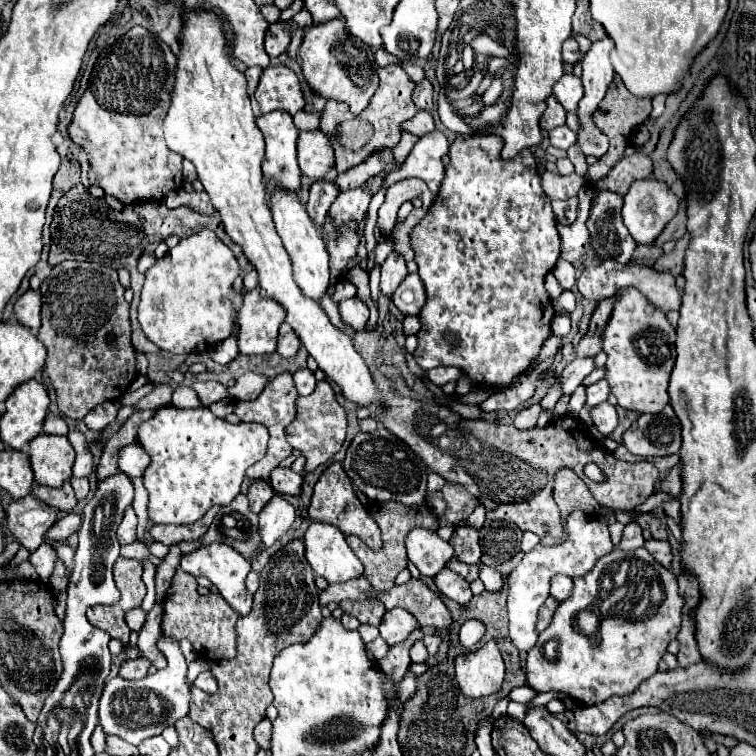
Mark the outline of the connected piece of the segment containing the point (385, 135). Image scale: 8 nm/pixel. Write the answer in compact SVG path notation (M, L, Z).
M385 66L385 68L379 68L379 88L377 88L377 92L375 92L373 98L371 98L371 106L365 108L365 110L359 114L359 118L363 118L363 120L367 120L369 124L373 124L373 128L375 128L373 142L371 142L371 146L365 148L365 156L363 156L363 158L359 156L357 160L355 160L355 158L347 158L349 154L337 148L337 150L335 150L335 154L337 154L337 164L335 164L337 174L343 174L345 170L349 170L349 168L361 164L361 162L369 156L369 152L377 152L377 150L383 150L383 148L395 148L395 146L397 146L397 142L401 140L399 124L401 124L403 120L409 120L409 118L413 118L413 116L417 114L417 106L411 102L413 90L415 90L415 82L407 76L407 72L405 72L401 66Z

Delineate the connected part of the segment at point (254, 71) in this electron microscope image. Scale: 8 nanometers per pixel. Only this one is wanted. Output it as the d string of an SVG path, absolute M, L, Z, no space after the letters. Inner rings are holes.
M257 66L245 70L245 78L247 78L247 94L249 94L249 98L253 98L253 94L255 94L255 88L257 88L259 76L261 76L261 70L259 70Z

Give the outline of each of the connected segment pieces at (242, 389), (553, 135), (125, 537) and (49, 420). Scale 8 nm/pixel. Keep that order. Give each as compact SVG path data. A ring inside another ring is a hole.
M247 372L241 378L237 378L233 388L229 388L229 398L233 398L233 400L257 398L261 394L261 390L267 386L267 382L269 382L267 376L255 374L255 372Z
M559 126L559 128L549 132L549 142L561 150L567 150L569 146L573 146L575 140L577 140L577 136L567 126Z
M129 506L129 508L125 510L123 522L119 524L117 540L119 540L121 544L131 544L131 542L135 542L135 528L137 528L137 516L135 516L133 508Z
M47 414L45 424L43 424L43 432L45 432L45 434L59 434L59 436L65 436L67 430L69 430L69 428L67 428L67 422L65 422L61 416Z

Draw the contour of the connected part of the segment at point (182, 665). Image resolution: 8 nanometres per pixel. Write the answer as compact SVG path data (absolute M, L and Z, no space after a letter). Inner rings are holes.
M159 636L157 648L167 658L167 668L157 670L151 676L145 676L141 680L123 680L123 678L111 678L105 684L99 712L101 712L101 726L105 734L119 736L129 744L139 744L145 738L159 736L165 726L173 726L179 718L189 714L189 702L191 702L191 682L187 680L187 662L183 654L179 654L179 644Z

